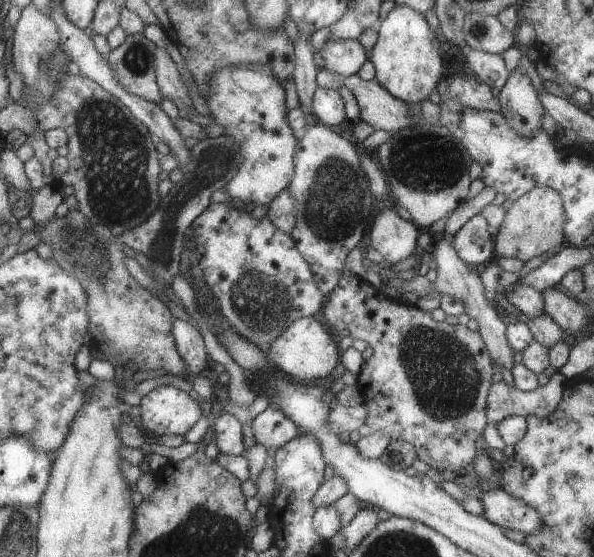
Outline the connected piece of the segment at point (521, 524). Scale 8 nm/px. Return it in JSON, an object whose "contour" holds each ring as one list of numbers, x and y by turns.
{"contour":[[501,488,489,492,476,492,476,498,482,505,482,516,489,523,502,529,530,535,542,527,538,513,531,509,530,505,526,505,516,497,510,497]]}

